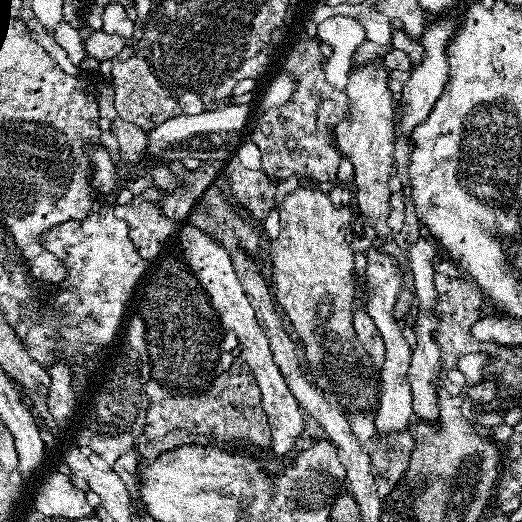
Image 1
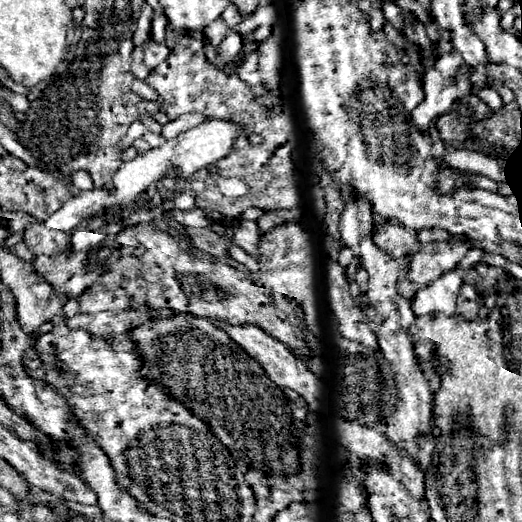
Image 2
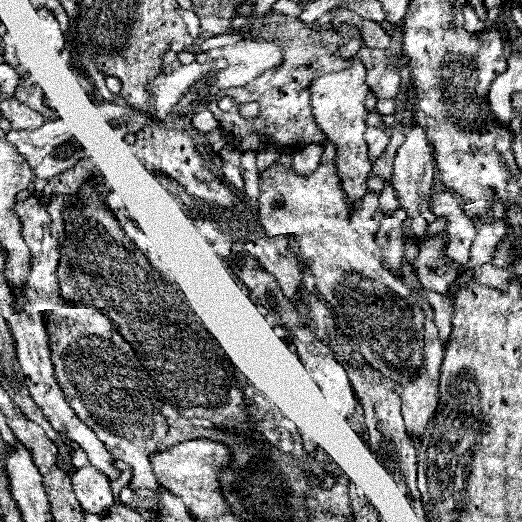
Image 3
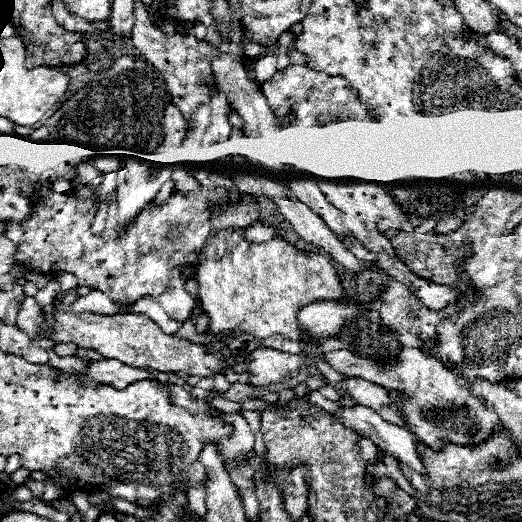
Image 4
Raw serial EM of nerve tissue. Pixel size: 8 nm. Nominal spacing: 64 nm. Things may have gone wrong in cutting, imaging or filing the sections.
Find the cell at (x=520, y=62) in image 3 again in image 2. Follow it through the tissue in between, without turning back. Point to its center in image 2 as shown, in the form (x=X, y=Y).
(x=445, y=89)

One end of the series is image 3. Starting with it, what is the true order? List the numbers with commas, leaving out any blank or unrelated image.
3, 2, 1, 4

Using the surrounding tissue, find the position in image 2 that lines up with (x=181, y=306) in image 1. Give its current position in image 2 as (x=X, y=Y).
(x=230, y=384)

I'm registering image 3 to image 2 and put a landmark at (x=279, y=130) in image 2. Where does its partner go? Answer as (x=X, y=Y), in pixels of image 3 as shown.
(x=308, y=59)

